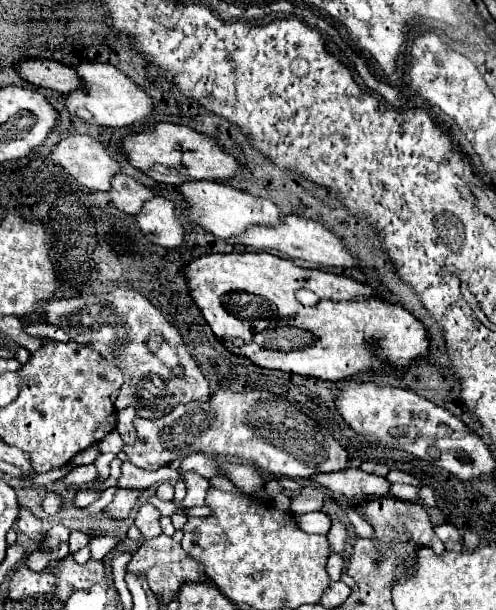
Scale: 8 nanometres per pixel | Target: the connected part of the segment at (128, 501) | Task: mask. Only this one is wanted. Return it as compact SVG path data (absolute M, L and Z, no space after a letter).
M118 490L114 500L108 504L108 516L110 518L116 518L116 520L122 520L122 518L128 518L128 512L130 508L134 506L136 498L138 498L138 490Z

